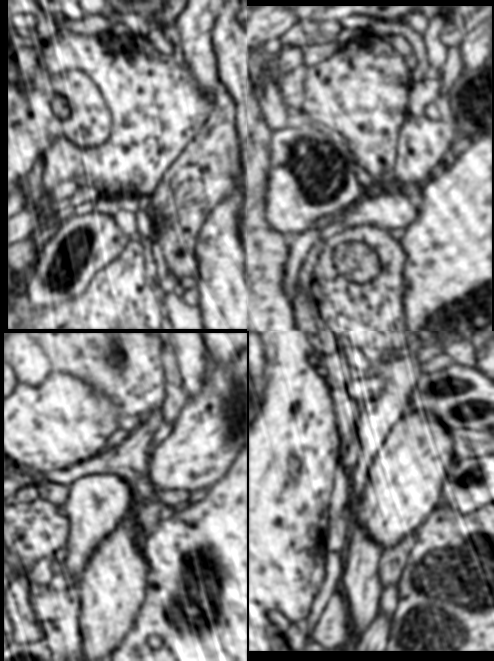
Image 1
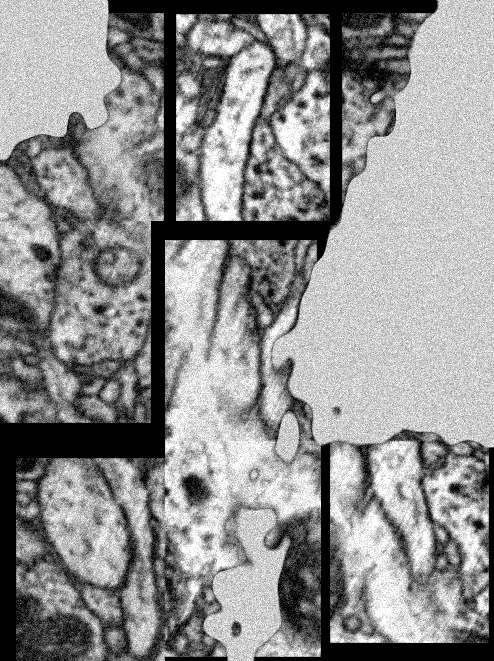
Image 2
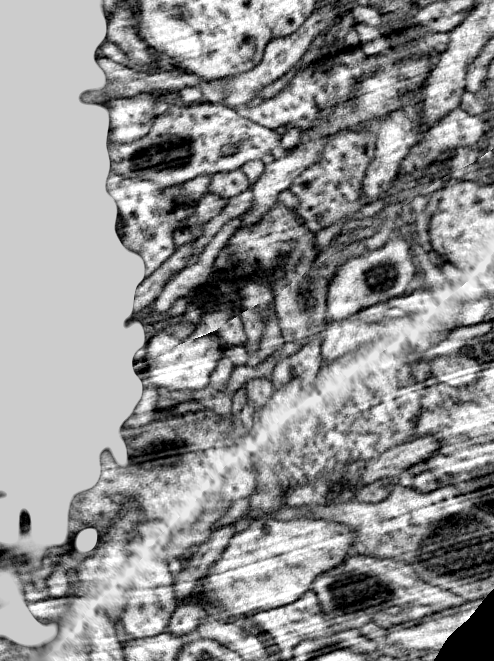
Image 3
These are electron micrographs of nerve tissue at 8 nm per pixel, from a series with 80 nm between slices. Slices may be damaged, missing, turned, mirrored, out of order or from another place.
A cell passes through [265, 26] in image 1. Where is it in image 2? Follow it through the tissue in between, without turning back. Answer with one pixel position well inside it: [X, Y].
[215, 38]

